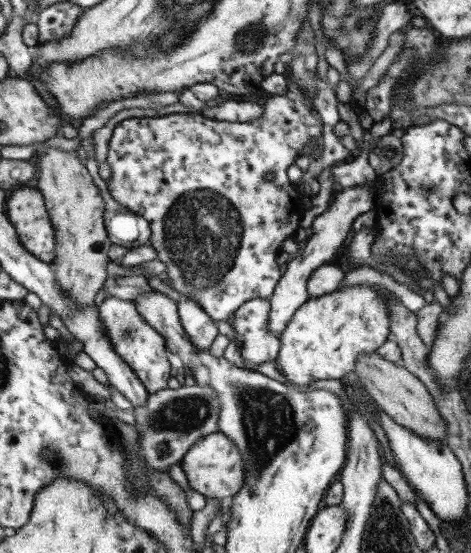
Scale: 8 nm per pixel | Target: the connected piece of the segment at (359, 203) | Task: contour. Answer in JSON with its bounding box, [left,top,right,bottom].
[269,176,382,338]

